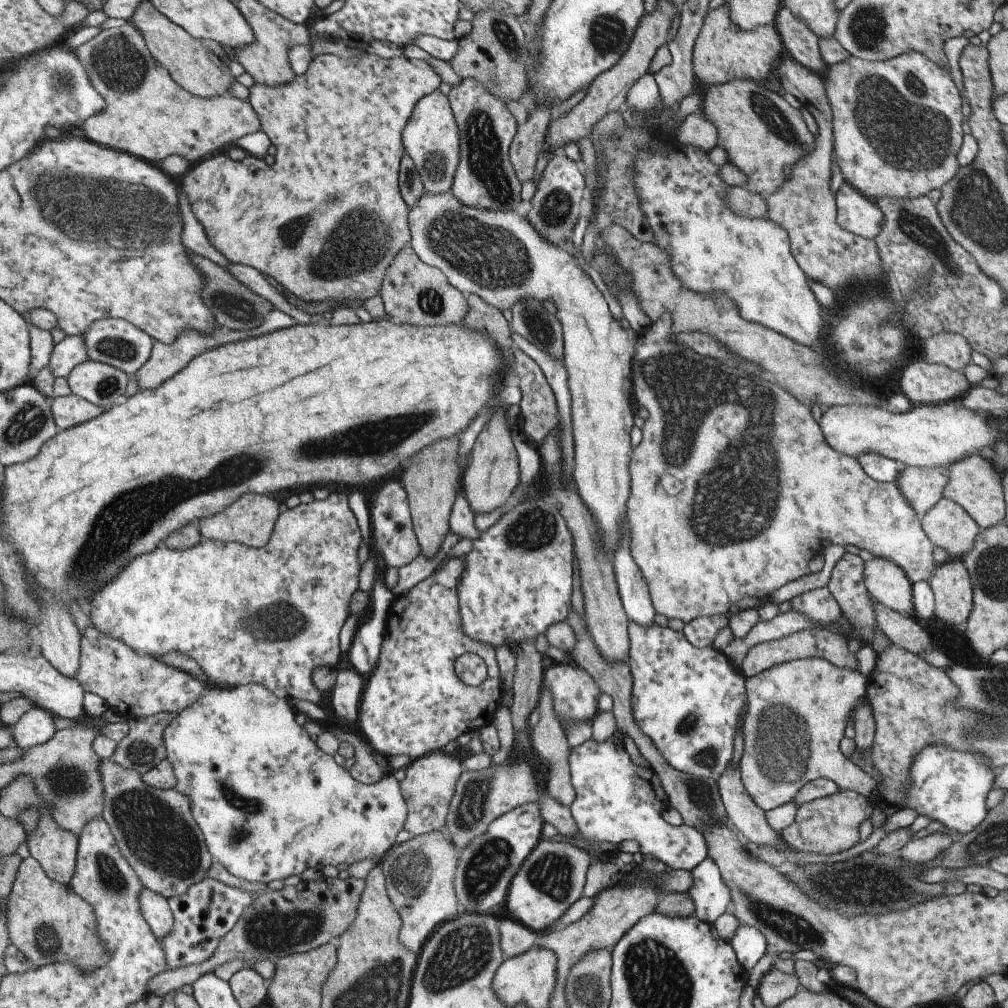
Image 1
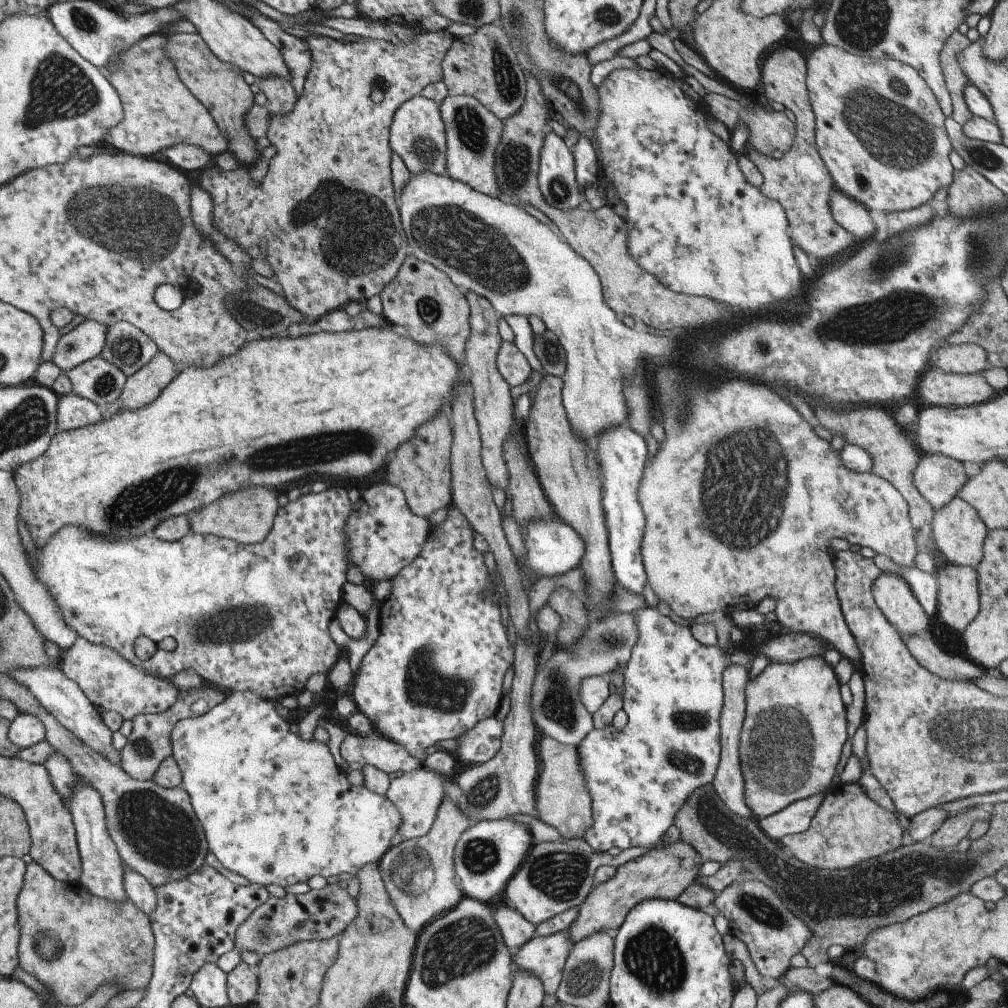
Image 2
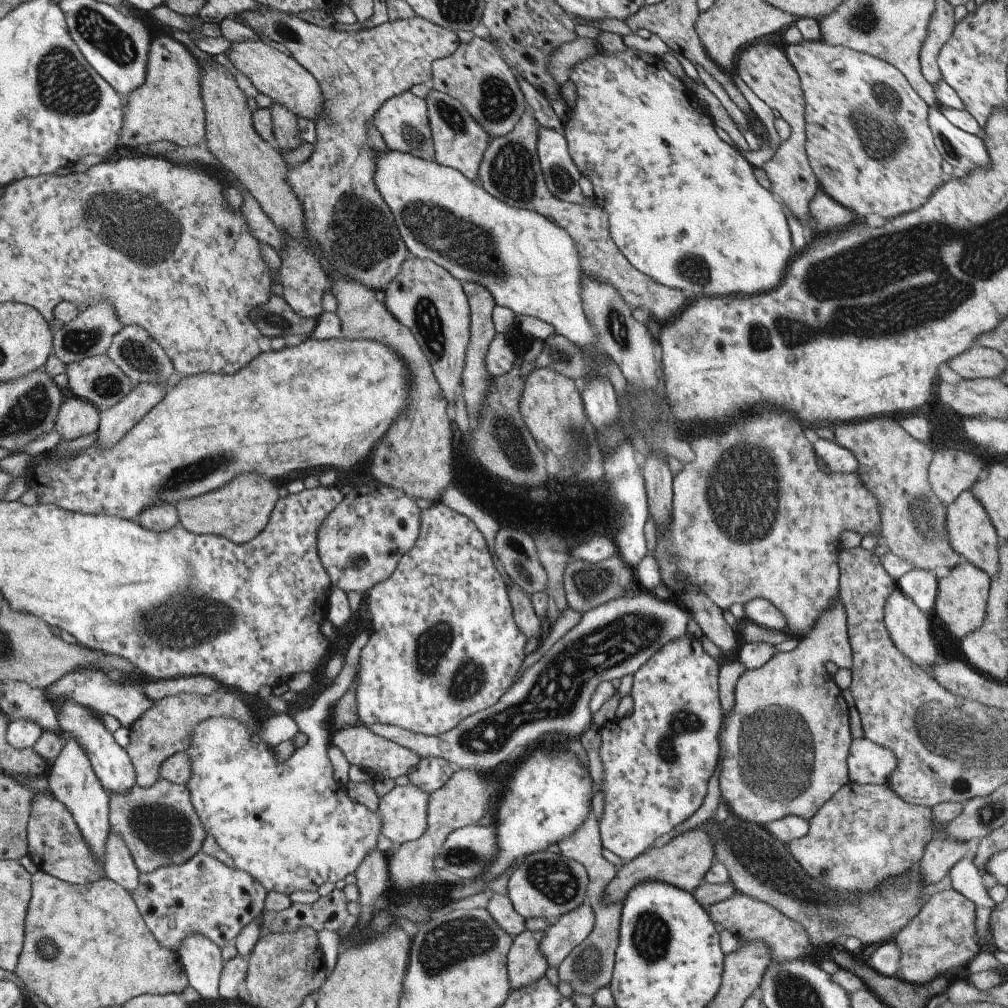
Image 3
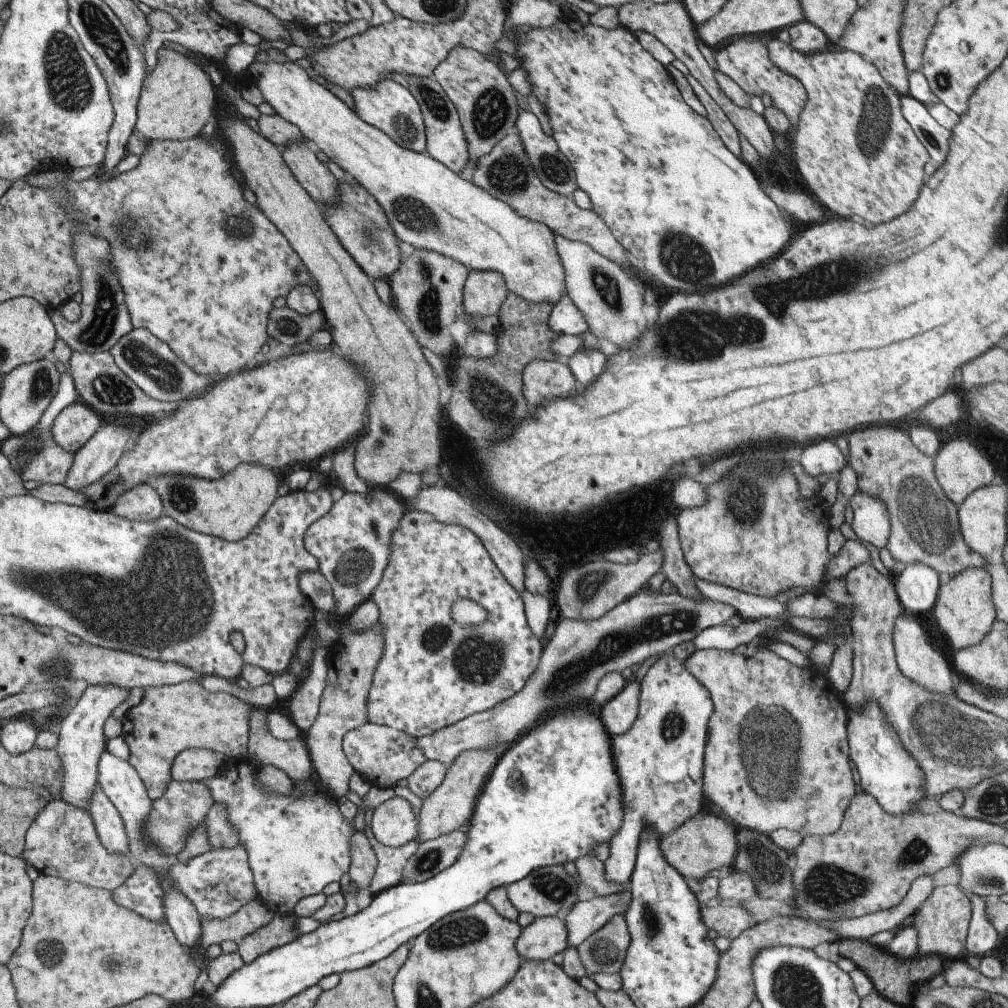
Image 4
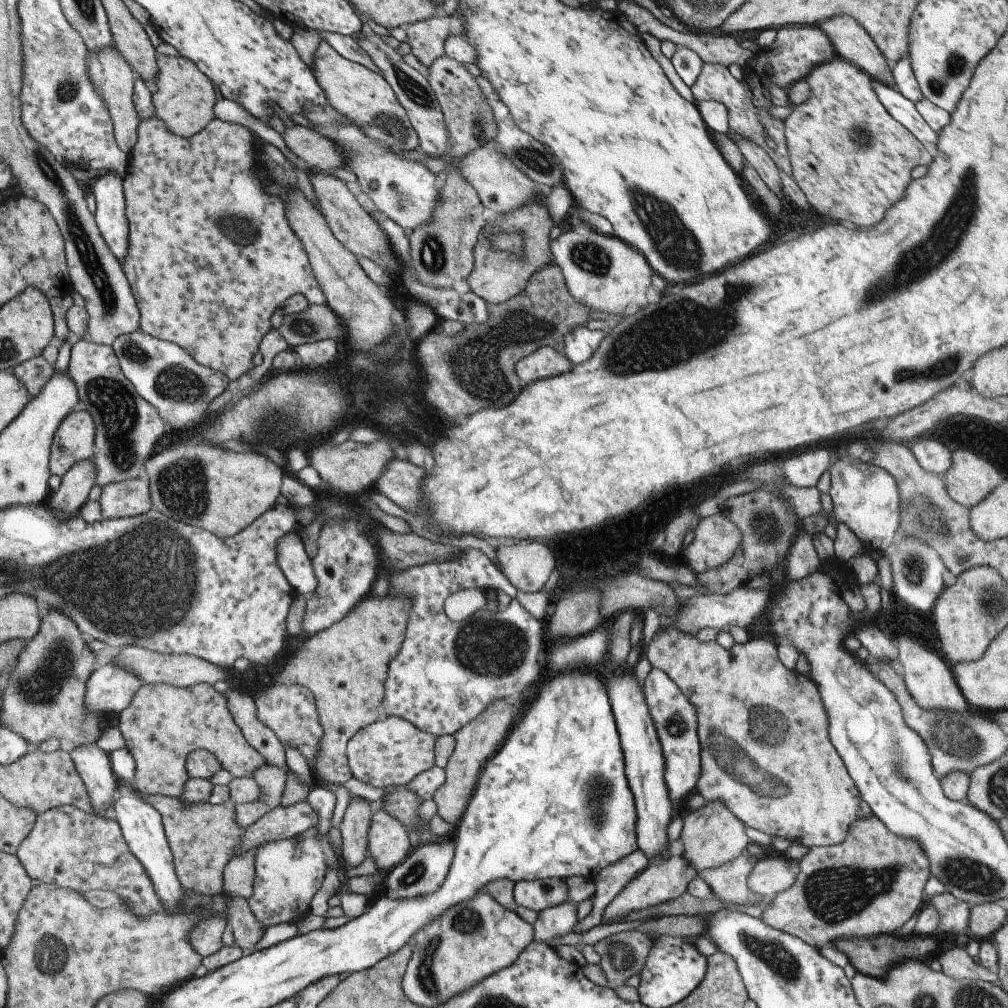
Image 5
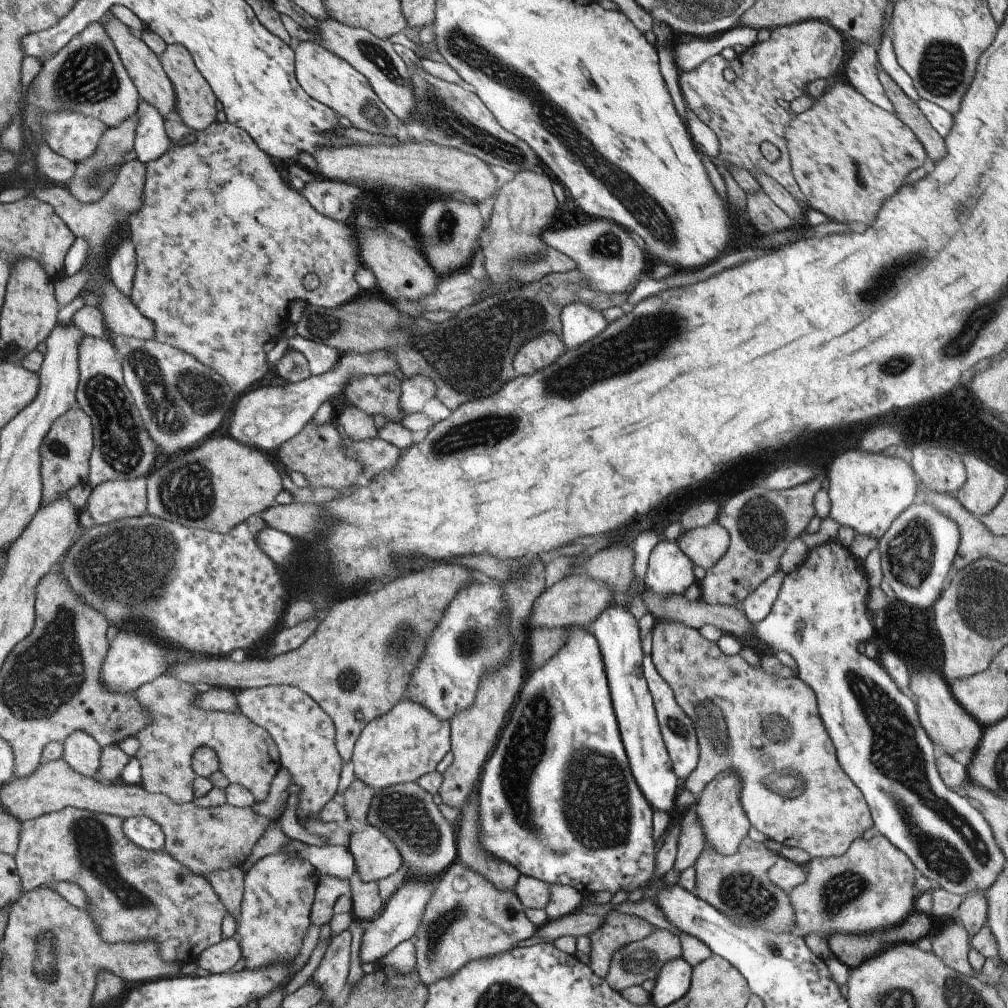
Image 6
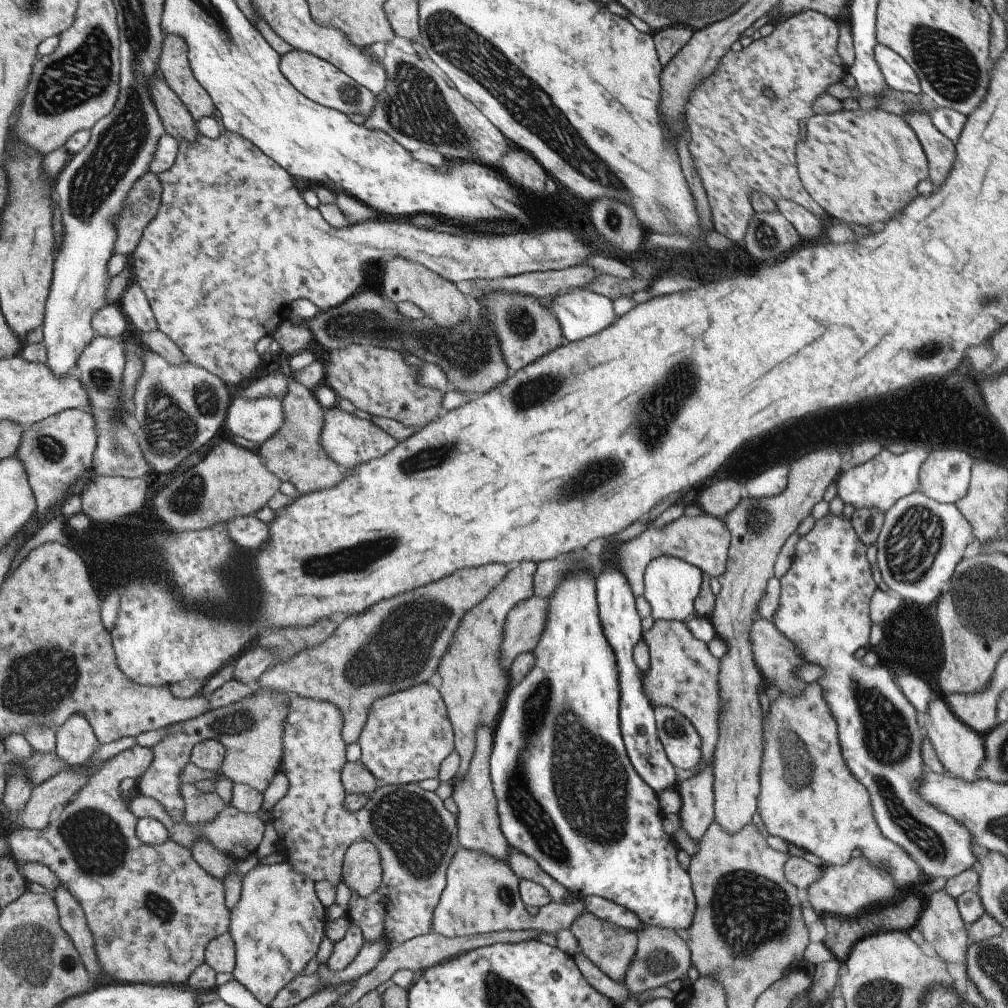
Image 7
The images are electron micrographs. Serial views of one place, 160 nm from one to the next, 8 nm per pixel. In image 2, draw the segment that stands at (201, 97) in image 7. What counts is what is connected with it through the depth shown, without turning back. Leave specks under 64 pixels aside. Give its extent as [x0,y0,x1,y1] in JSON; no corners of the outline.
[103,33,226,156]

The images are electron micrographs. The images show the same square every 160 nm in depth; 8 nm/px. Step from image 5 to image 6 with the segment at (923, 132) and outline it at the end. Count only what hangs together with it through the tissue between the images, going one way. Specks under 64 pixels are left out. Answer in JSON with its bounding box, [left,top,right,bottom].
[845,43,894,114]

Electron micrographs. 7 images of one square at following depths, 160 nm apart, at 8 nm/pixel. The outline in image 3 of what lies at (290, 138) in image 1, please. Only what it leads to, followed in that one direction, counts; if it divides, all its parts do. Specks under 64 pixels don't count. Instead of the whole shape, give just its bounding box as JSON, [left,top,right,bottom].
[235,5,458,319]

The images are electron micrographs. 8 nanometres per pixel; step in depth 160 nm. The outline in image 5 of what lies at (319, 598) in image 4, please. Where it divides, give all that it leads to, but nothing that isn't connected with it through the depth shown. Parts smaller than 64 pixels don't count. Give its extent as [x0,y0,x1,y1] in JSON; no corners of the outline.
[275,532,316,596]

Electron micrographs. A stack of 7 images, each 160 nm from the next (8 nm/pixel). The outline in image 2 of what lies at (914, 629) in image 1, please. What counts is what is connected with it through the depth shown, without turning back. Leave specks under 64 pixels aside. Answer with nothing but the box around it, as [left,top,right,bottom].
[903,634,988,681]

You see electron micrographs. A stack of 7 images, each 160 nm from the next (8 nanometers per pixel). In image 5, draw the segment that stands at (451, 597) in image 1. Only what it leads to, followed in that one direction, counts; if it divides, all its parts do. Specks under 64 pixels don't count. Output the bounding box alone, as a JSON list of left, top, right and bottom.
[380,548,546,735]

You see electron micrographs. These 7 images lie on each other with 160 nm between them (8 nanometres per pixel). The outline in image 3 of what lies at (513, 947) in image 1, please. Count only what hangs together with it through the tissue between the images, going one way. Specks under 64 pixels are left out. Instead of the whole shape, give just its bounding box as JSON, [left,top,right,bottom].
[485,894,525,937]

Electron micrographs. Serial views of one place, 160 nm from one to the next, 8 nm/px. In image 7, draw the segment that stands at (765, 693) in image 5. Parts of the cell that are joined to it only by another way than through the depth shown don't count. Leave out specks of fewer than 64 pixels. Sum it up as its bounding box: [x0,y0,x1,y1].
[640,621,921,890]

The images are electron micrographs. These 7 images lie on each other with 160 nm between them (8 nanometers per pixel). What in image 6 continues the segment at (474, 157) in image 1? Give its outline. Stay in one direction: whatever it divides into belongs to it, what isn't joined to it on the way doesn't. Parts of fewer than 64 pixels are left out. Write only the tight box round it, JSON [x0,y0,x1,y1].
[280,15,416,121]

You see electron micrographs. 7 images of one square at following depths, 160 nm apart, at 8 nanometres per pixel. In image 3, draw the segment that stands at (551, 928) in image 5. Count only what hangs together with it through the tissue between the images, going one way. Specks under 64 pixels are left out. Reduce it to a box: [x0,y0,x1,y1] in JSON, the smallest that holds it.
[506,931,548,990]

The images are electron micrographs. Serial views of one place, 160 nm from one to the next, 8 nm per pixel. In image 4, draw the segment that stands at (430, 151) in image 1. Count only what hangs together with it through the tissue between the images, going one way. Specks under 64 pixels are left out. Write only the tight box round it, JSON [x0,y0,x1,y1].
[349,78,425,153]

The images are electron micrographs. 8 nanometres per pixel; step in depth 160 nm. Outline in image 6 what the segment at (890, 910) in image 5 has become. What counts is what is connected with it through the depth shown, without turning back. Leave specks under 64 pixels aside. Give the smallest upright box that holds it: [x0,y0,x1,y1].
[788,836,916,936]

